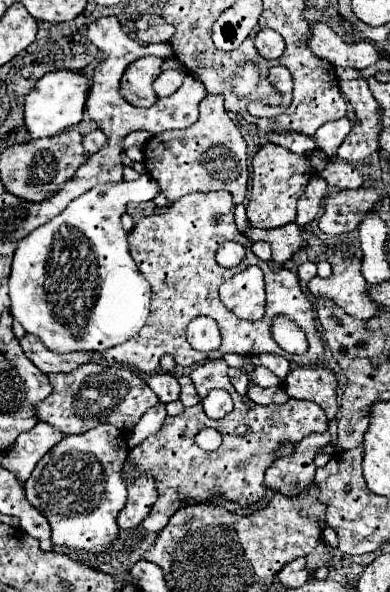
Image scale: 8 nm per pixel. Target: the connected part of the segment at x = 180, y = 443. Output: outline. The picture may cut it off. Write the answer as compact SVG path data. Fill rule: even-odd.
M222 358L198 364L190 372L190 378L200 398L204 398L214 388L228 390L234 398L234 410L222 420L210 420L204 414L202 404L196 404L194 408L186 408L178 416L168 416L156 434L144 438L138 446L129 451L128 462L124 467L127 476L136 478L145 473L154 476L156 481L158 500L152 506L148 518L142 522L144 532L158 534L176 510L192 504L210 502L218 496L224 496L226 500L236 502L240 506L258 502L266 494L266 466L272 466L272 462L278 458L280 446L298 444L304 436L312 432L328 430L326 412L314 402L288 400L286 404L270 406L260 406L250 400L244 402L244 398L234 390L234 386L230 386L228 364ZM204 428L216 428L222 434L222 444L218 450L206 452L198 448L194 438Z

